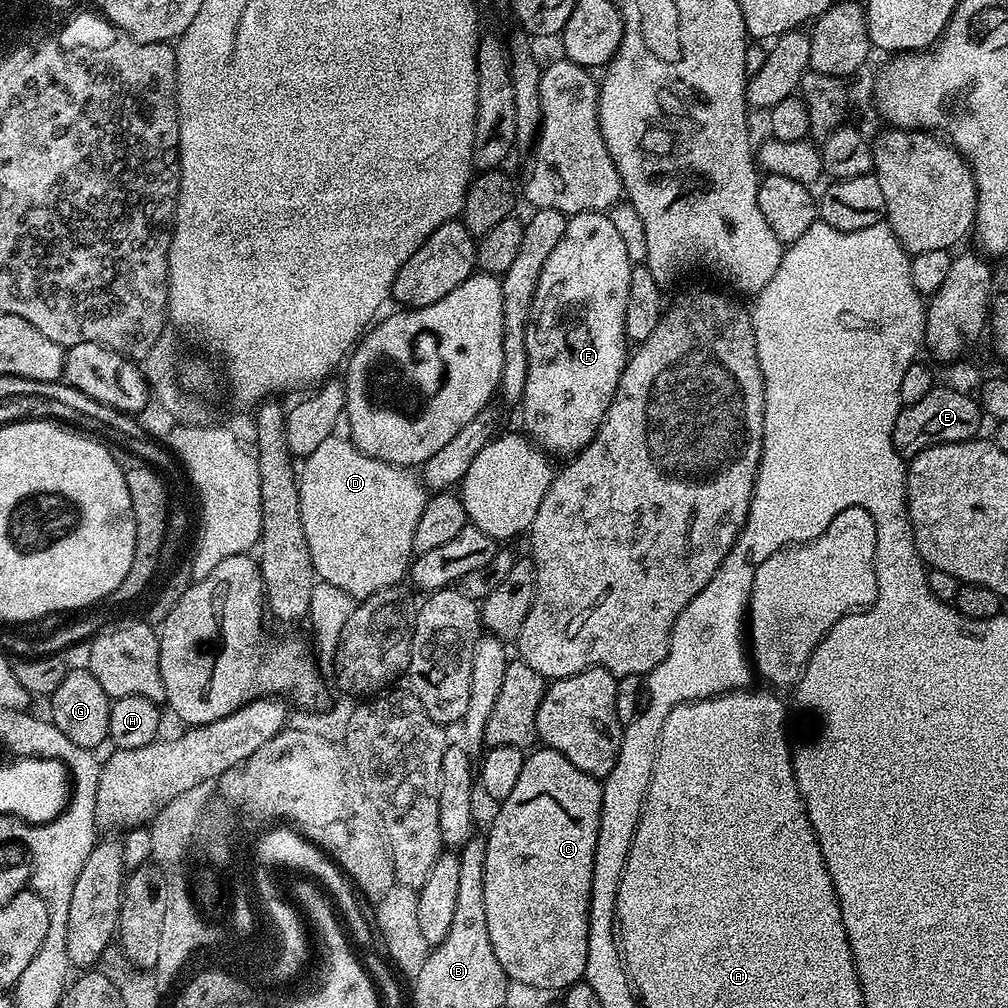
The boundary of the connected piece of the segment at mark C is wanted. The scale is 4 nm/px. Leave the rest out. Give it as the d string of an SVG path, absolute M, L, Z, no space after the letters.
M537 747L536 753L529 755L522 766L522 774L518 774L518 783L514 786L514 790L510 790L510 794L505 800L499 801L496 817L492 820L492 825L486 831L486 862L484 863L484 893L486 894L486 930L490 934L490 946L494 946L494 958L498 958L498 966L502 966L504 973L508 975L509 981L517 980L518 982L526 982L530 986L539 986L541 990L550 990L554 994L561 990L567 990L573 984L583 981L584 971L586 970L586 946L588 945L588 919L590 918L590 882L594 878L594 846L598 842L598 822L600 821L600 811L602 810L602 794L604 793L601 781L595 776L586 774L582 770L578 770L578 766L574 766L562 754L558 754L553 748Z

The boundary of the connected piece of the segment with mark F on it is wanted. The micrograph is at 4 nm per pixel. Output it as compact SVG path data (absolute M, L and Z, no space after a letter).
M604 212L569 215L562 242L554 246L550 258L546 258L546 266L542 266L532 303L532 317L528 320L524 339L528 365L522 403L523 431L545 453L557 452L560 456L568 456L564 458L575 457L595 438L606 410L612 405L626 363L624 323L628 313L628 291L633 267L611 215Z

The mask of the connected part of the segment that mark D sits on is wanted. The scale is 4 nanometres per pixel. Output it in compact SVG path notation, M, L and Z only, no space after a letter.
M334 434L330 438L326 438L326 440L314 450L313 454L303 459L302 464L304 464L304 466L302 470L300 468L298 474L299 512L301 514L304 536L309 548L315 575L323 582L328 582L334 584L334 586L338 586L338 588L342 588L342 590L353 596L354 599L361 600L370 596L372 593L376 593L376 591L380 591L380 589L397 585L402 580L401 577L403 574L405 577L414 554L412 551L414 529L418 526L418 520L422 516L422 510L425 509L428 490L423 484L421 477L417 473L416 475L412 473L415 471L403 465L390 464L384 460L374 459L373 456L358 451L352 444L351 439L344 436L340 438L339 436L338 434Z

